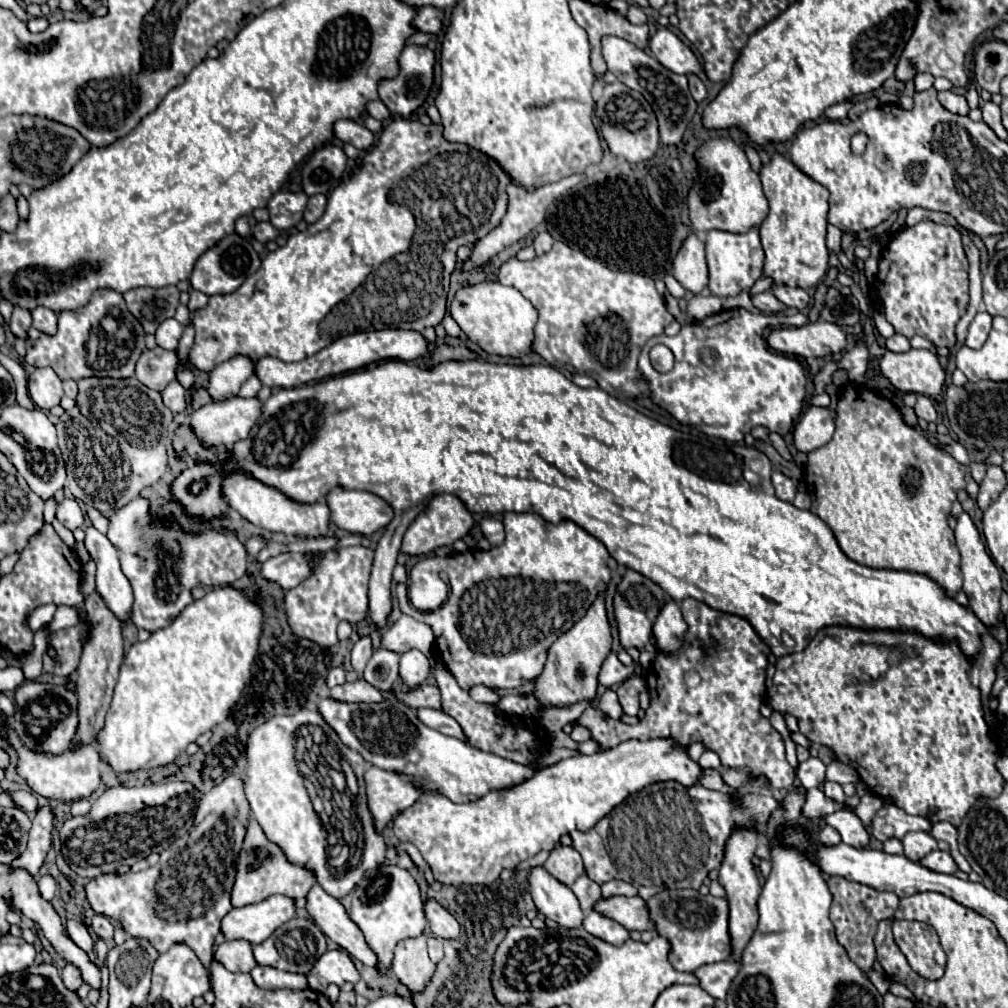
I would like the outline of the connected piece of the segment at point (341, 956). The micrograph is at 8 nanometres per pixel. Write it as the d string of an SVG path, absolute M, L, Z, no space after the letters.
M327 950L311 968L307 974L309 988L315 992L325 992L329 984L345 984L345 982L357 982L359 972L353 966L351 958L343 950Z

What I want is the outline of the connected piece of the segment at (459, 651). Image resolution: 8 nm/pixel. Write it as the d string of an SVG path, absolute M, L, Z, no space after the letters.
M513 512L503 516L503 524L505 542L501 546L493 546L481 554L463 552L439 558L439 570L449 576L451 590L449 598L437 610L419 612L409 604L407 584L397 584L395 587L399 610L431 626L435 634L435 660L447 666L465 692L477 684L483 684L491 690L515 690L519 686L529 686L541 674L549 646L589 610L595 598L605 592L609 582L607 548L577 524L565 520L555 526L547 524L537 514Z

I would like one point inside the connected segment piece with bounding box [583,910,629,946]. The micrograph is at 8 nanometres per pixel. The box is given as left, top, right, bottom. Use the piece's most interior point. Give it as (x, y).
(595, 923)

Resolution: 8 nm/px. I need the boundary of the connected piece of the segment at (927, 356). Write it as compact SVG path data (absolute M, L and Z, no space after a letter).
M909 350L905 354L885 352L881 372L901 392L939 396L945 388L945 370L931 350Z

